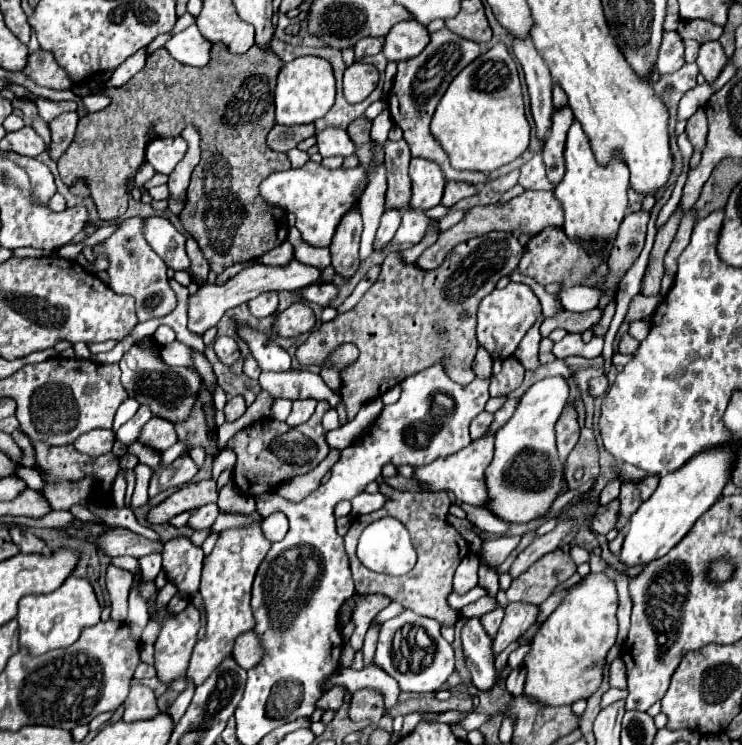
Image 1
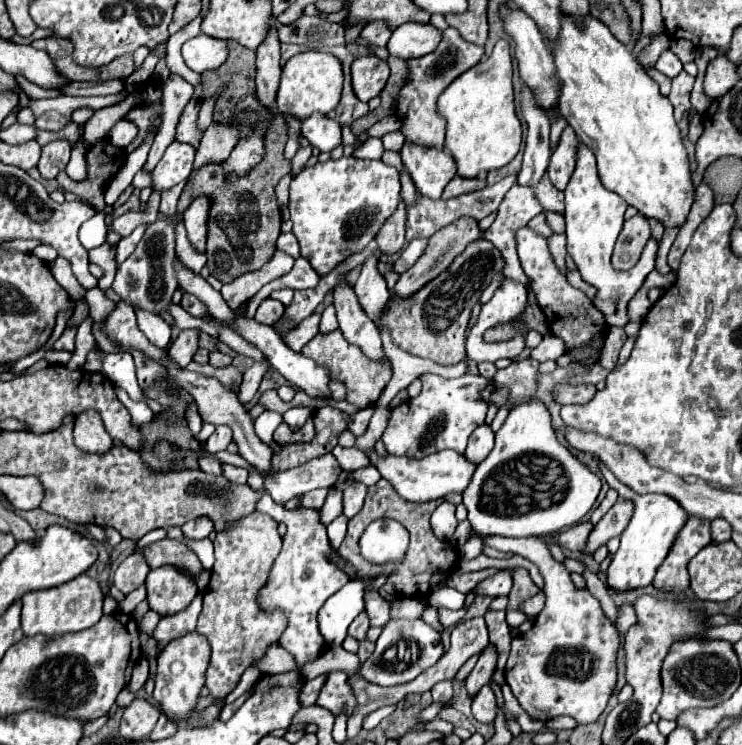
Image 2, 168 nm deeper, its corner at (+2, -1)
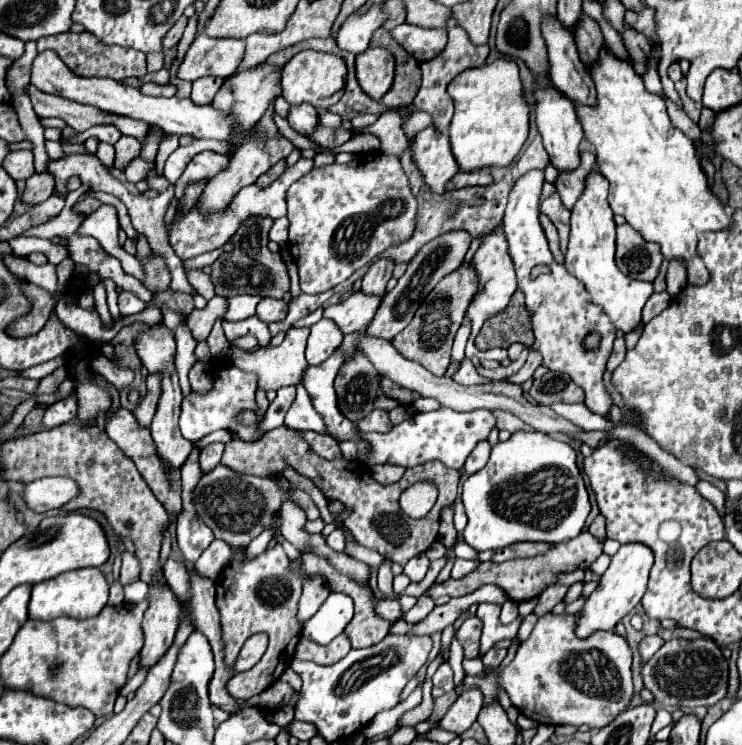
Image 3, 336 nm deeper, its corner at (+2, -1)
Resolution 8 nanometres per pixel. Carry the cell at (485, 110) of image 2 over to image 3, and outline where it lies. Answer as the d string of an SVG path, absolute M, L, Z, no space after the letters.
M501 57L489 65L467 69L451 81L447 93L455 103L449 137L461 171L469 173L493 165L507 167L521 151L529 133L529 109L523 99L517 63Z

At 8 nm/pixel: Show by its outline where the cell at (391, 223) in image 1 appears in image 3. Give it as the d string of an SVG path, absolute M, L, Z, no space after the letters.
M357 291L347 301L327 307L323 315L327 319L333 319L339 325L339 329L347 335L365 329L373 321L381 301L383 297L367 297L365 293Z

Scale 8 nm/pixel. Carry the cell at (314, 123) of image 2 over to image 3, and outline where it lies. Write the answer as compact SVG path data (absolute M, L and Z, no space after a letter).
M299 105L299 107L291 107L287 121L297 133L309 137L319 127L319 113L311 105Z

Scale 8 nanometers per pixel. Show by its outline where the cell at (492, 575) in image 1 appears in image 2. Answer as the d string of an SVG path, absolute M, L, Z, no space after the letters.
M489 611L485 615L487 629L489 629L489 643L497 649L497 669L503 671L507 657L509 657L509 627L505 623L505 611Z

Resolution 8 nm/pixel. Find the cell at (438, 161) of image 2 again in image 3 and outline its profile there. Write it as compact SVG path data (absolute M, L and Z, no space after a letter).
M433 127L419 131L411 139L411 155L425 183L437 195L445 193L447 181L459 173L459 165L449 147L449 135Z

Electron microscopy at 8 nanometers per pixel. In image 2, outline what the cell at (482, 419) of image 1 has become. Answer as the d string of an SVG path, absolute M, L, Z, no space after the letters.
M481 425L479 429L475 429L475 433L471 433L469 437L469 445L465 451L465 459L479 465L493 449L493 431L489 425Z

